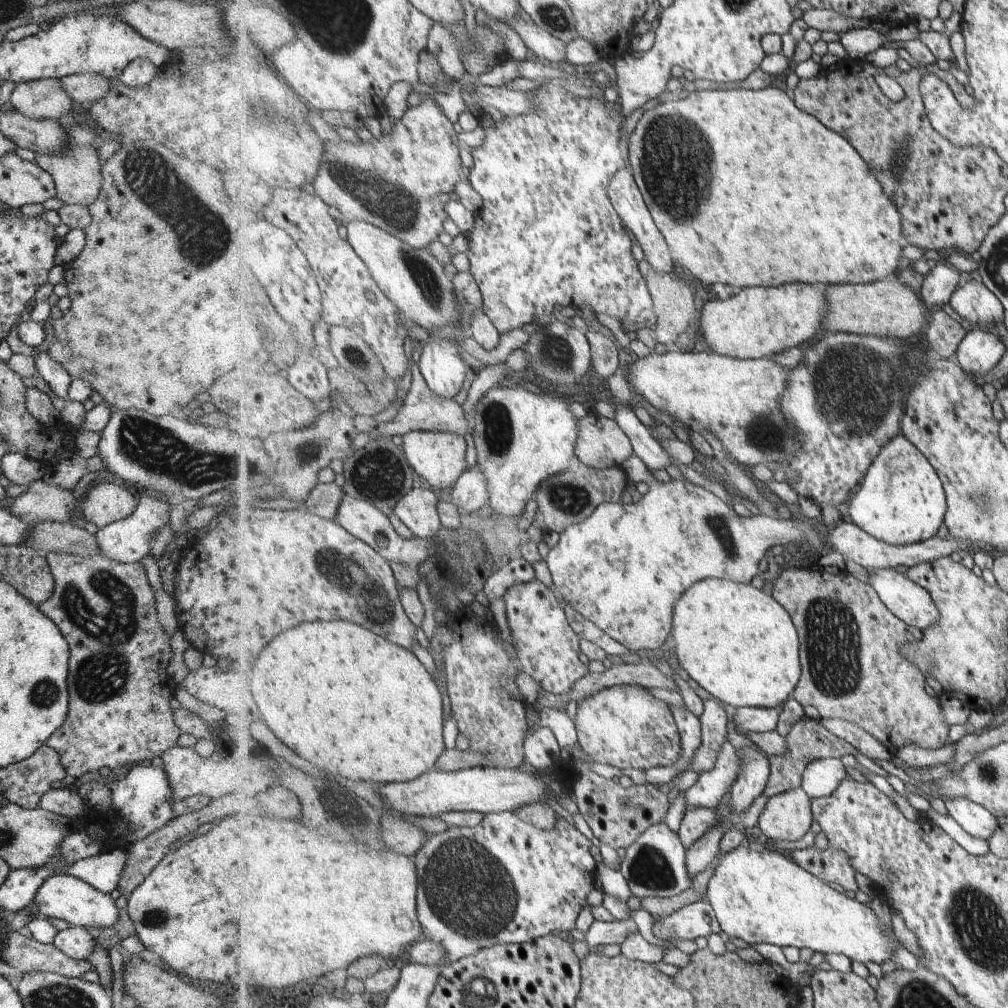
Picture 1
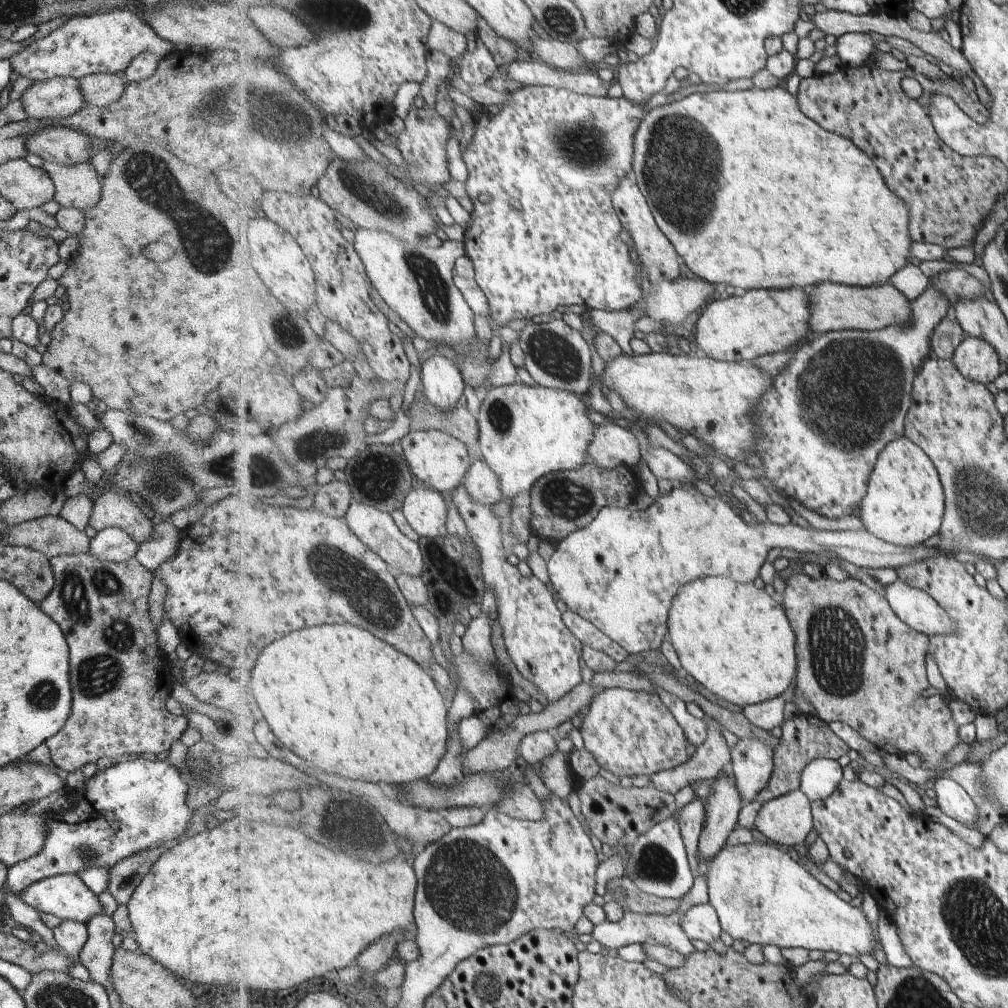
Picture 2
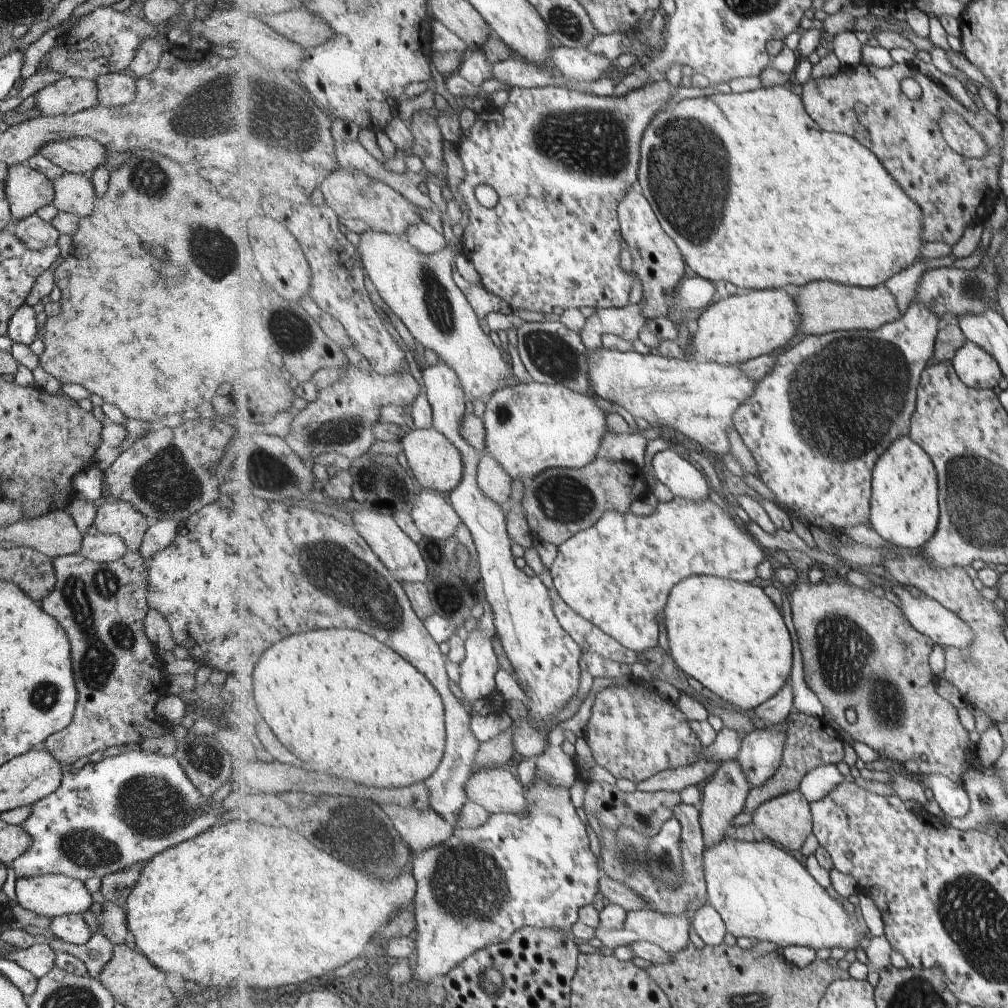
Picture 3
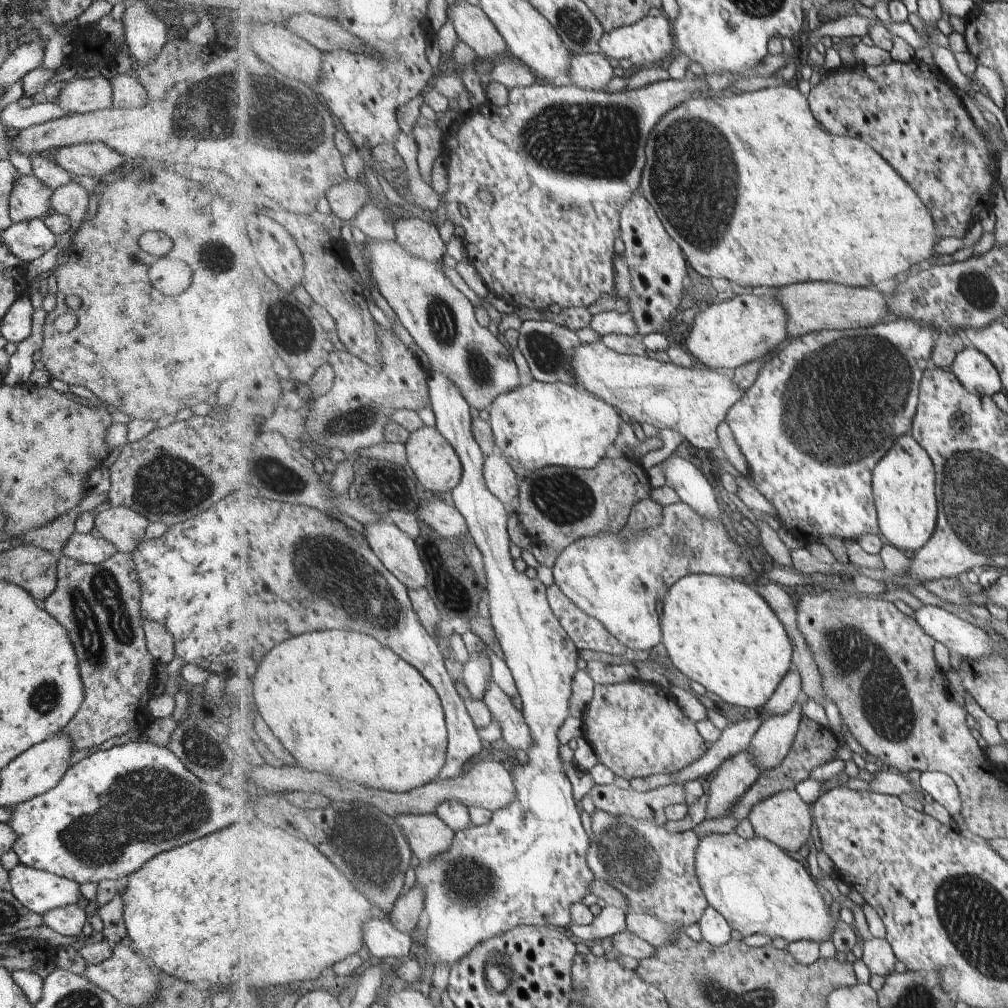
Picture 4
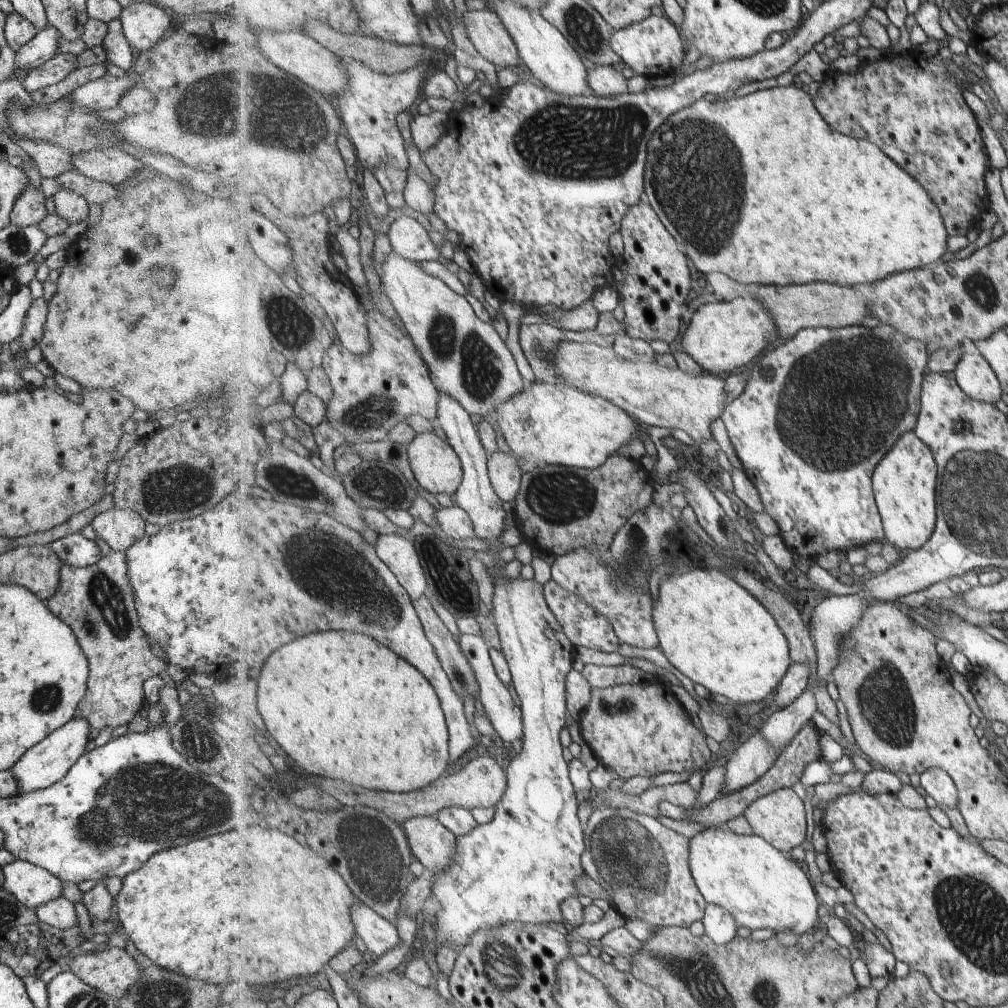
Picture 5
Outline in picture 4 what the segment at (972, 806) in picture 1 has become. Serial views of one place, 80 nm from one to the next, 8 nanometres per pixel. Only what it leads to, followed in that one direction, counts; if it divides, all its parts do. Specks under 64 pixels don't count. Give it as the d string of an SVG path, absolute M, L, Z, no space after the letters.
M925 771L920 775L919 786L942 805L950 815L961 814L963 799L960 787L943 771Z

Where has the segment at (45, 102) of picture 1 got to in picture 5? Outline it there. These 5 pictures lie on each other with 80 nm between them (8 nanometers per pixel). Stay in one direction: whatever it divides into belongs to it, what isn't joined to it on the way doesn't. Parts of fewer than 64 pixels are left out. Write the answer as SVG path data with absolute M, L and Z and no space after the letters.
M130 72L121 77L103 75L93 81L88 81L69 94L70 99L79 106L89 110L107 110L118 104L120 96L138 81Z

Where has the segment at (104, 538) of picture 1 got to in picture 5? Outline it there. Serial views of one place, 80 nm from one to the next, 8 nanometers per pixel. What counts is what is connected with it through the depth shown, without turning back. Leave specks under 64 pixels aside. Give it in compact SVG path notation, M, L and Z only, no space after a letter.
M79 532L71 533L48 543L50 550L61 564L70 567L86 567L100 558L99 548L94 541L87 540Z

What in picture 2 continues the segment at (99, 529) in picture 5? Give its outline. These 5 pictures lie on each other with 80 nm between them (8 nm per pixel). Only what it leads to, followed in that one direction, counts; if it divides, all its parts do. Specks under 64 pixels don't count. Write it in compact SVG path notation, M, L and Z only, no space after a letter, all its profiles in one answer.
M103 491L92 503L88 525L93 530L117 527L124 531L133 542L141 544L151 537L154 520L137 507L137 501L130 501L124 495Z

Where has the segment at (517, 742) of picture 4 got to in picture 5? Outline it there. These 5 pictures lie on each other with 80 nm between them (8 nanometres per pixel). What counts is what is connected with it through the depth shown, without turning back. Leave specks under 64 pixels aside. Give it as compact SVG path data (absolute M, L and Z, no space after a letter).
M459 633L458 645L463 654L466 654L468 661L471 663L472 669L476 674L476 679L480 685L480 702L484 708L484 712L491 722L496 735L498 735L507 746L524 735L524 722L522 719L522 706L515 704L511 692L507 685L499 678L495 670L493 661L490 657L490 646L483 636L474 634Z

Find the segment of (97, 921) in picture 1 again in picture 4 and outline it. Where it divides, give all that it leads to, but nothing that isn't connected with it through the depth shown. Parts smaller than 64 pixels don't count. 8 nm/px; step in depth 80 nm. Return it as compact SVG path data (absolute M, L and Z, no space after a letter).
M21 863L8 870L7 888L27 910L41 914L49 909L76 904L80 894L78 884L55 876L55 873L39 871Z

